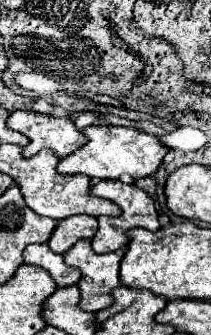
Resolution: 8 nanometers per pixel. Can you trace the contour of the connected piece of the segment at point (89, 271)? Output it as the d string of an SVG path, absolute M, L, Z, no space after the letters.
M89 239L77 241L65 255L65 263L81 271L79 289L81 289L81 309L99 311L113 303L111 289L119 287L119 263L123 251L113 251L107 255L97 255L91 249Z

